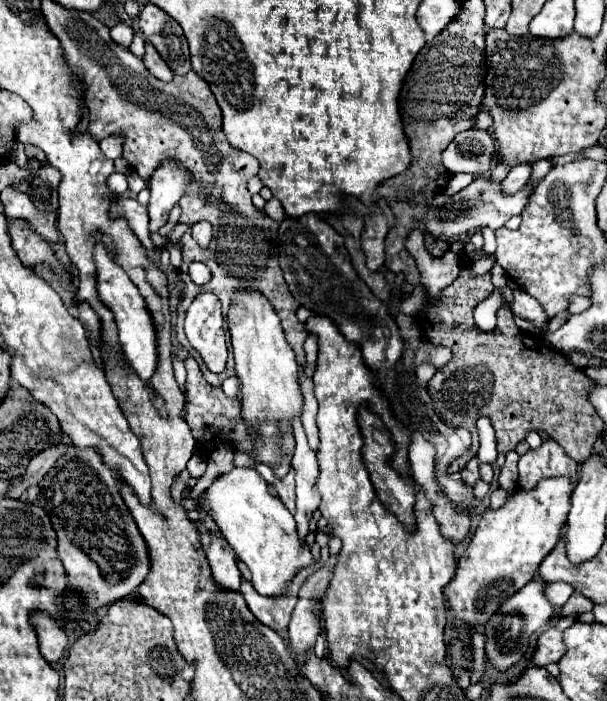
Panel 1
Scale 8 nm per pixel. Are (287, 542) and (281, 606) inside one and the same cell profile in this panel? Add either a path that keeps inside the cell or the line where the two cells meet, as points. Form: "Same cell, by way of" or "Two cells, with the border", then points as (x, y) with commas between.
Two cells, with the border (255, 590), (261, 596), (271, 598), (286, 596), (287, 588), (289, 588), (293, 578), (297, 576), (298, 572), (304, 571), (313, 563)

